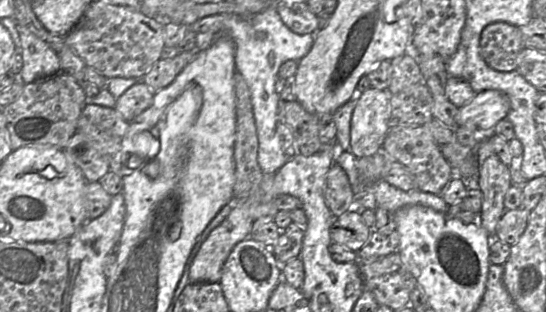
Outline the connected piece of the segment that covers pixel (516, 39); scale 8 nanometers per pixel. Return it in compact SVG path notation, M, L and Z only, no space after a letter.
M502 21L490 23L482 30L479 46L487 65L501 72L516 70L519 54L525 48L520 28Z

